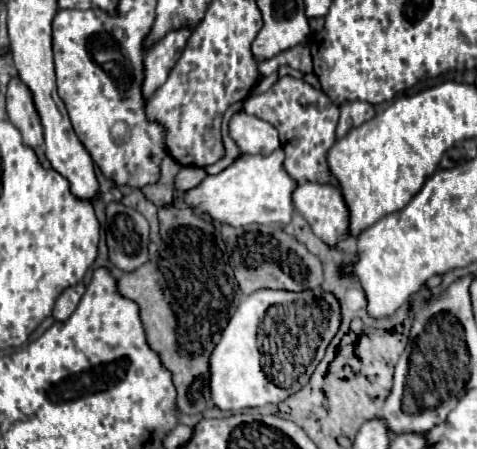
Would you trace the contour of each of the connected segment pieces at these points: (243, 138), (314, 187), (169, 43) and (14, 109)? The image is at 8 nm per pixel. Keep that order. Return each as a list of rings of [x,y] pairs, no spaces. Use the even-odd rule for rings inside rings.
[[[235,112],[229,120],[229,136],[237,144],[241,154],[271,154],[279,148],[279,136],[277,130],[247,114],[247,112]]]
[[[303,182],[295,188],[293,204],[323,242],[335,246],[339,240],[347,238],[349,212],[339,188],[331,184]]]
[[[187,28],[169,32],[159,44],[155,44],[153,48],[147,50],[147,54],[143,58],[143,86],[141,86],[141,94],[145,100],[161,84],[165,84],[167,74],[173,68],[173,64],[177,62],[177,58],[181,56],[189,36],[191,36],[191,30],[187,30]]]
[[[15,76],[7,88],[7,114],[23,134],[23,142],[27,146],[35,148],[43,144],[43,126],[39,122],[39,114],[35,114],[31,90],[23,86],[23,80],[19,76]]]

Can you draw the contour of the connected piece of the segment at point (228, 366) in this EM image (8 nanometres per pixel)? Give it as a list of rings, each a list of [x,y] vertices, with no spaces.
[[[257,290],[251,296],[243,298],[237,306],[235,314],[231,316],[229,324],[225,326],[219,344],[209,356],[209,390],[211,402],[219,410],[243,410],[243,408],[257,408],[265,404],[279,404],[285,400],[291,390],[283,390],[275,382],[271,382],[261,370],[261,348],[257,346],[257,330],[263,314],[271,306],[286,306],[295,302],[295,296],[305,296],[303,292],[285,292],[285,290]]]

